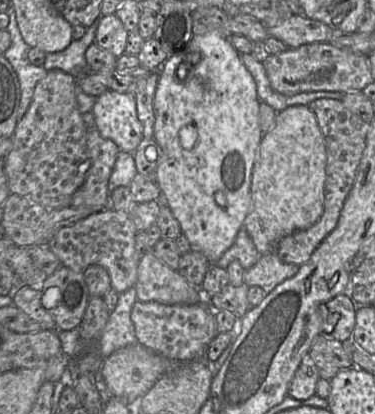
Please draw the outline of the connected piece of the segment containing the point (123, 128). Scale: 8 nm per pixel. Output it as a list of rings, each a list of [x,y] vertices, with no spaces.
[[[107,90],[96,97],[92,114],[99,133],[112,140],[120,150],[134,155],[143,139],[137,116],[135,95]]]

